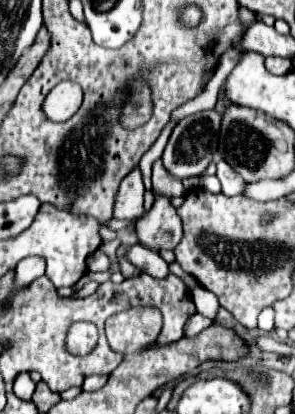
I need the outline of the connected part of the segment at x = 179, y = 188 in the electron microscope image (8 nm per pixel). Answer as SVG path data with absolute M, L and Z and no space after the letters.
M156 160L152 166L152 186L154 186L154 192L166 194L166 196L184 197L187 192L181 180L175 181L175 178L166 172L166 168L162 166L162 160Z

